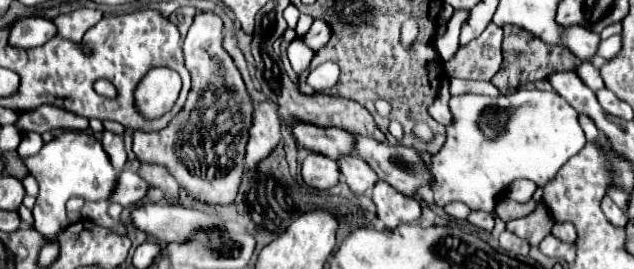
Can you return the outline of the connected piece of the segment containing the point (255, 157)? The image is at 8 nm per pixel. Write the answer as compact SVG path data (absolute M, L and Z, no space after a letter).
M270 102L254 104L254 120L248 134L246 164L256 166L280 142L280 116L278 108Z

